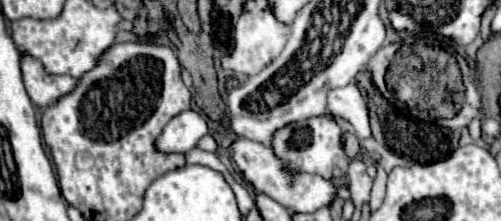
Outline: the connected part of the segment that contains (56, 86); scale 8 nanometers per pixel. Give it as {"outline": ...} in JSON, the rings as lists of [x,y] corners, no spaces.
{"outline":[[[24,56],[22,60],[22,74],[24,74],[24,84],[30,100],[38,108],[48,108],[54,102],[58,102],[62,96],[70,94],[76,86],[78,80],[72,76],[50,76],[44,74],[44,68],[38,60],[32,56]]]}

